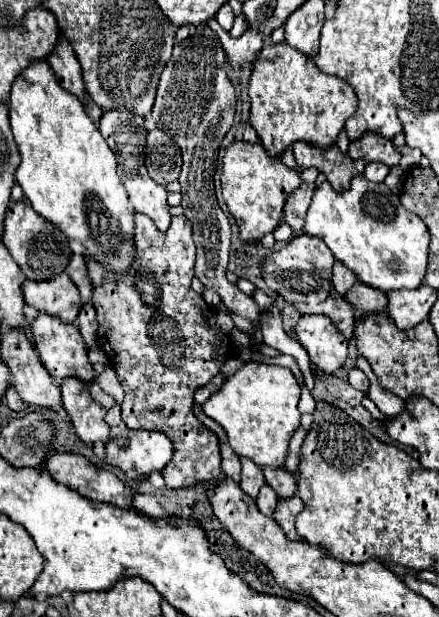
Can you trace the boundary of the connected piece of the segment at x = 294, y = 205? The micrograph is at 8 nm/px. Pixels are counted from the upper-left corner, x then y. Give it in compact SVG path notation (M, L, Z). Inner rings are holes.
M315 167L303 169L301 171L301 185L285 201L283 215L285 215L285 221L293 227L295 235L301 233L301 227L305 223L305 215L307 215L307 209L309 209L309 203L311 203L311 195L313 195L313 189L315 189L317 175L319 175L319 171Z

